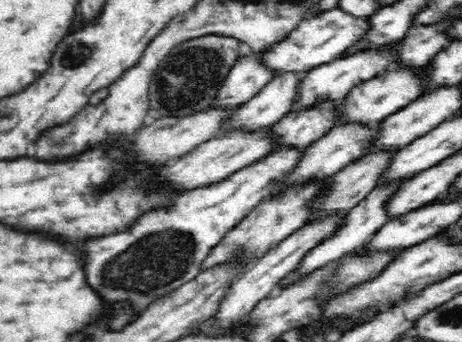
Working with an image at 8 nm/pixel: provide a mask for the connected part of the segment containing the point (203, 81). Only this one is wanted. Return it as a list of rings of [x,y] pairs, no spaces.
[[[207,35],[193,38],[173,47],[160,62],[149,83],[148,115],[154,119],[165,115],[190,115],[204,109],[214,98],[218,85],[235,64],[245,47],[236,38]]]

